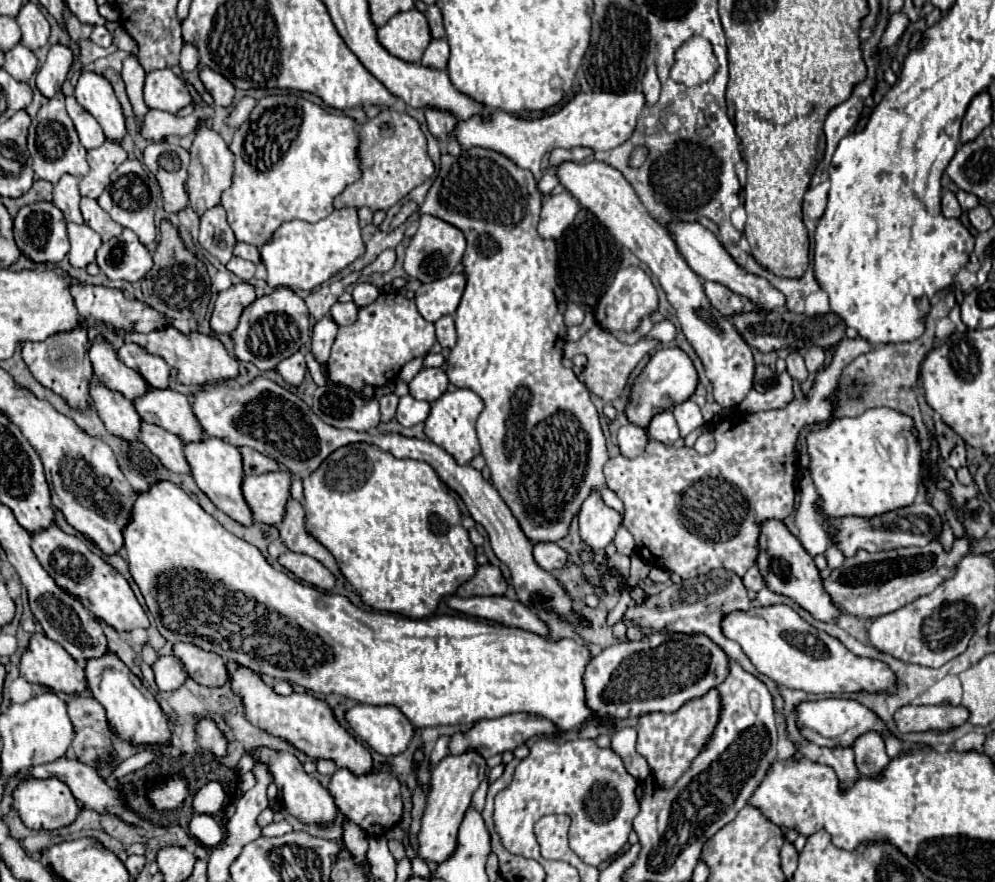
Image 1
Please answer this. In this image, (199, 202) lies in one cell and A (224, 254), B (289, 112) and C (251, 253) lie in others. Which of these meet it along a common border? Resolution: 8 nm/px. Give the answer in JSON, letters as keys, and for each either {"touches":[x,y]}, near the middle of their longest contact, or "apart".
{"A":{"touches":[209,209]},"B":{"touches":[232,173]},"C":"apart"}

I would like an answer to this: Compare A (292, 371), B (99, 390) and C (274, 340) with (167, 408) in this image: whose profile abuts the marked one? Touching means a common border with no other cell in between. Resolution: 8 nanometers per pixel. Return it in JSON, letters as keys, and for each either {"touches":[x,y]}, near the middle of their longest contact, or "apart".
{"A":"apart","B":{"touches":[137,412]},"C":"apart"}

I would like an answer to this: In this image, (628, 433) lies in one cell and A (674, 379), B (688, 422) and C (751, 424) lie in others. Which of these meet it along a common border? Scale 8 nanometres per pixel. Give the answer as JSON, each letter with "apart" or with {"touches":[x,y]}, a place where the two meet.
{"A":{"touches":[638,425]},"B":"apart","C":{"touches":[639,455]}}

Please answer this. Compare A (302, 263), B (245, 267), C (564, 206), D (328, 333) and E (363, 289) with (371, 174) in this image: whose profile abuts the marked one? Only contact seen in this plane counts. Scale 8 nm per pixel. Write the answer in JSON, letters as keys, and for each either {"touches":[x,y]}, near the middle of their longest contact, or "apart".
{"A":{"touches":[345,207]},"B":"apart","C":"apart","D":"apart","E":"apart"}

